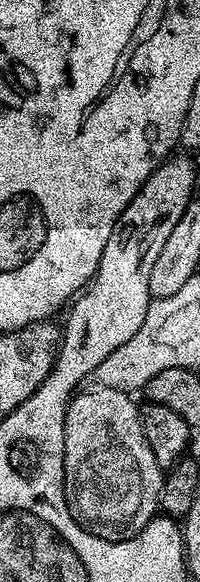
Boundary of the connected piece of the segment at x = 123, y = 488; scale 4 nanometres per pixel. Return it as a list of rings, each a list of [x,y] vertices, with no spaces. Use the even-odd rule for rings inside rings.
[[[105,385],[95,388],[77,392],[66,411],[64,490],[68,506],[84,528],[99,531],[110,541],[125,541],[142,532],[157,516],[164,473],[158,467],[158,459],[154,459],[154,451],[150,451],[150,443],[146,443],[140,422],[141,406],[136,406],[123,389],[111,389]]]

